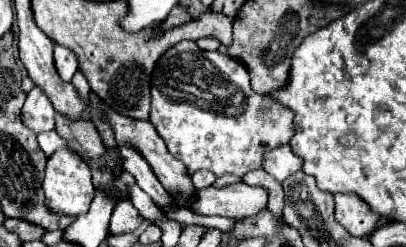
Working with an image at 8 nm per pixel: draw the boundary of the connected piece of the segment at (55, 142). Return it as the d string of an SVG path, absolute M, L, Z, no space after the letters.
M56 130L38 134L38 144L46 156L52 156L58 148L68 148L68 142L56 134Z

